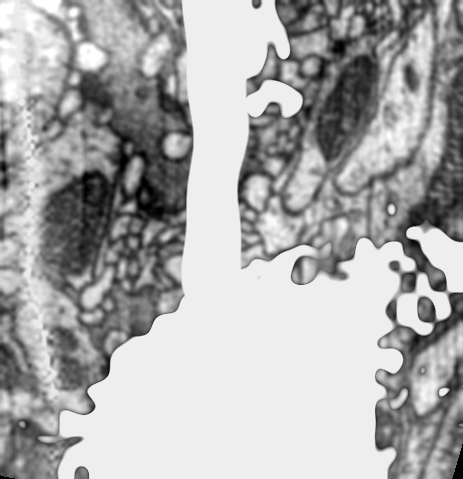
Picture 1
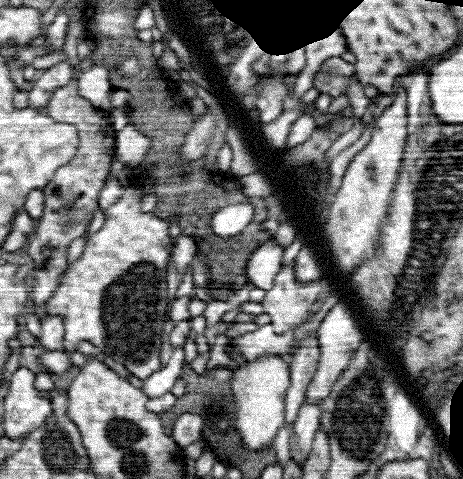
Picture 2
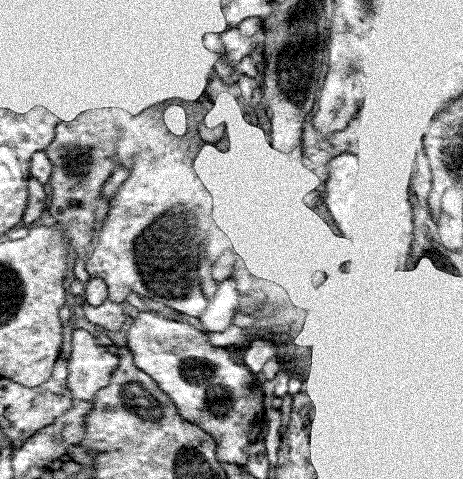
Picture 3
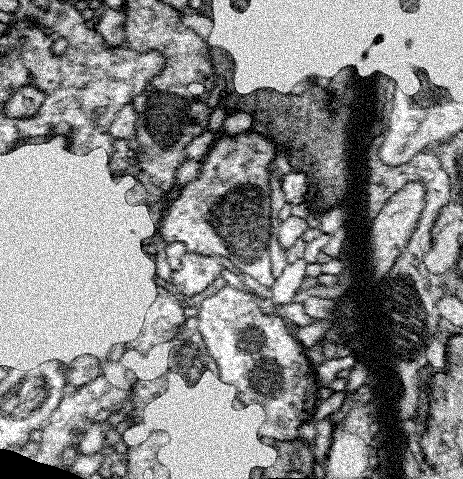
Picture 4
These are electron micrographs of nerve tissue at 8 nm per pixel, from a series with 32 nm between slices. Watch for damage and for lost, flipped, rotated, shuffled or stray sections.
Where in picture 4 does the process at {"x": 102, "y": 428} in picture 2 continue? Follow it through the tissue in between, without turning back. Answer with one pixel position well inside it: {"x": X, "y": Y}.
{"x": 263, "y": 364}

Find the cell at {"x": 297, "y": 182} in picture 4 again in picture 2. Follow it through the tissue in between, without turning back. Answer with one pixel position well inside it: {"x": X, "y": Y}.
{"x": 185, "y": 251}

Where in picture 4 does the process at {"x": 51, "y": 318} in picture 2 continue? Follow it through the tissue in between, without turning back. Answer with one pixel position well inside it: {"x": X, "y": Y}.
{"x": 175, "y": 251}

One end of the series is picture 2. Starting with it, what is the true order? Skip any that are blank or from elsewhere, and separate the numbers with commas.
2, 1, 3, 4

